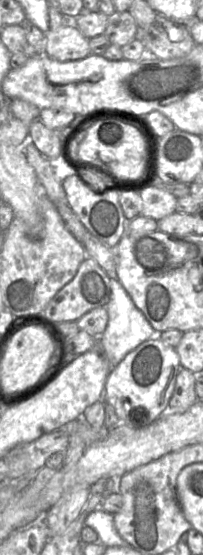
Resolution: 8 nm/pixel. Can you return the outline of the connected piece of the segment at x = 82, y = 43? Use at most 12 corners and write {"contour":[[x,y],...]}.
{"contour":[[67,20],[46,33],[45,55],[66,62],[91,54],[89,40]]}

